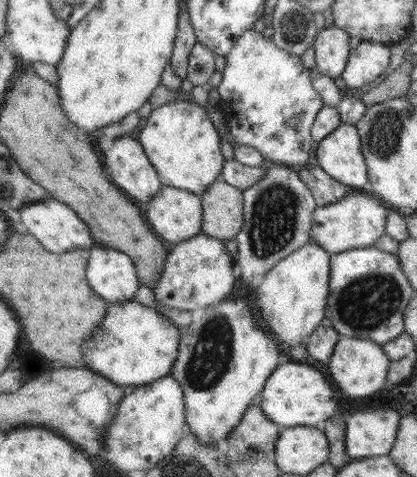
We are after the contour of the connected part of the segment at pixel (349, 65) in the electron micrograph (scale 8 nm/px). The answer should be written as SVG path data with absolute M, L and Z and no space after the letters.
M362 41L350 51L341 79L349 88L359 89L383 75L391 57L389 45Z

